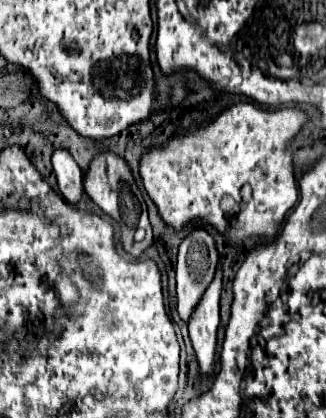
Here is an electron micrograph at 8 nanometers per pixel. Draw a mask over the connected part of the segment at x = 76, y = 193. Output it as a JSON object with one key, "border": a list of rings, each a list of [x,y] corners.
{"border":[[[56,149],[56,153],[52,153],[52,165],[54,165],[54,173],[58,177],[58,187],[60,193],[64,195],[64,199],[68,203],[78,203],[84,191],[82,185],[82,169],[78,167],[78,163],[74,161],[74,157],[70,155],[68,149]]]}

